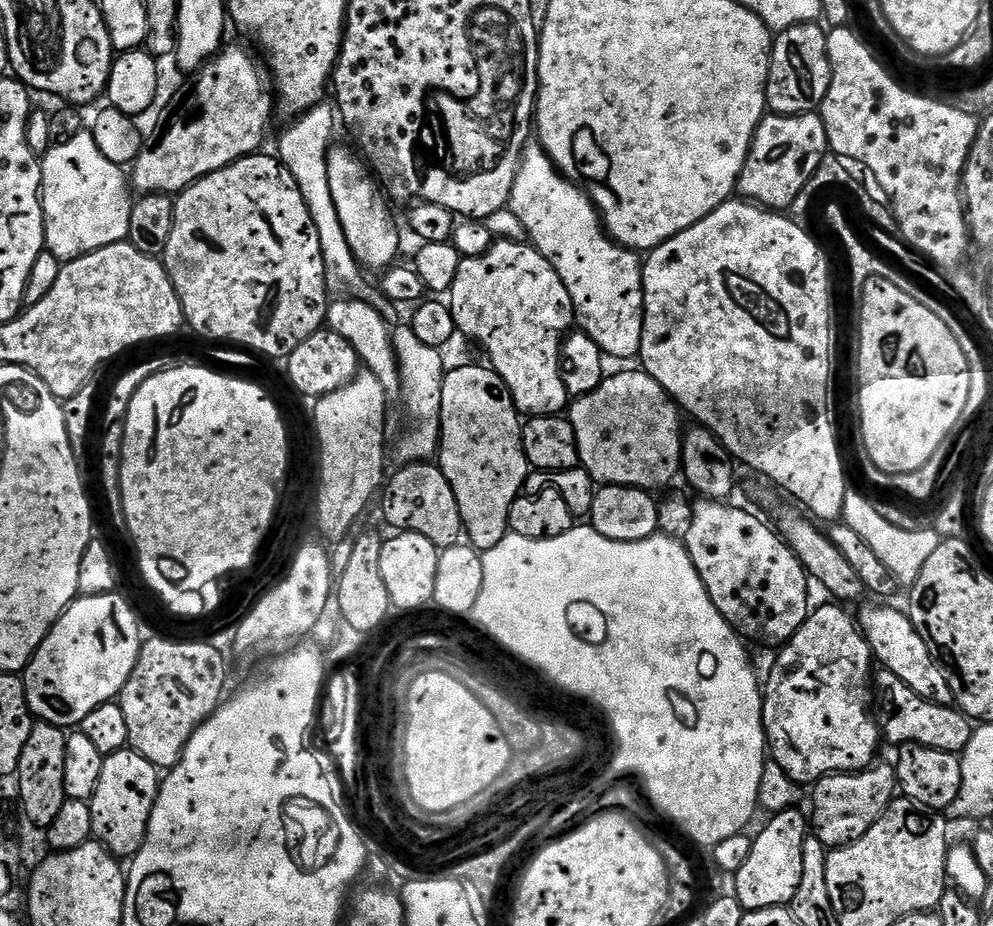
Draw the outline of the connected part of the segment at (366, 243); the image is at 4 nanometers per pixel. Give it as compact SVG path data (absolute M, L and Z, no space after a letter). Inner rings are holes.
M333 146L329 150L330 194L334 194L334 206L338 206L342 230L346 230L346 240L360 267L364 270L369 268L384 270L397 263L400 232L392 221L392 212L388 209L389 201L377 177L370 171L369 165L355 151L353 152L347 152L340 146Z

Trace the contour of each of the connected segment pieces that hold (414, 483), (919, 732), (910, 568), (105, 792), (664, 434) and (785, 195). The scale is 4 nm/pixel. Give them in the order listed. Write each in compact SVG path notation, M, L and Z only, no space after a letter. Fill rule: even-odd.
M439 463L405 464L397 469L382 492L384 516L392 530L422 534L441 550L461 543L464 523L462 514L458 514L458 498L454 498L454 490L450 490L450 482L446 482Z
M881 671L874 680L878 689L878 723L882 736L895 746L906 744L921 744L927 748L937 748L957 754L964 751L970 742L974 724L963 712L952 706L938 706L924 700L906 682L902 682L893 672ZM881 700L881 704L880 704Z
M850 490L846 494L842 520L850 530L854 530L854 534L858 534L858 538L862 538L862 542L866 542L866 546L870 546L870 550L874 550L874 554L882 562L882 566L886 566L889 577L895 583L897 580L904 586L918 582L918 574L922 574L922 566L926 566L926 562L934 555L934 550L938 550L938 546L942 542L935 527L924 526L913 532L891 525L883 517L881 509L875 508L862 493L856 492L856 490Z
M129 747L104 758L102 775L98 777L98 790L94 790L90 801L92 835L100 847L117 858L135 856L148 833L150 814L154 810L161 783L162 776L158 769Z
M622 372L607 375L595 391L575 399L568 410L568 419L574 426L578 442L581 467L591 474L592 480L600 486L622 485L624 488L657 490L677 479L681 471L681 446L683 427L680 428L680 410L668 397L664 388L650 378L647 372Z
M765 115L754 134L752 150L740 175L739 195L765 210L791 209L794 198L802 194L802 186L810 182L829 152L826 130L819 115Z

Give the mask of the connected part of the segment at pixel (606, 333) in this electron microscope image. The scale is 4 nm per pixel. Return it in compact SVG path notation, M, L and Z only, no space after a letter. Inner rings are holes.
M539 142L529 143L524 150L520 173L516 175L514 190L508 199L508 208L525 227L527 243L537 248L542 258L546 258L546 262L558 270L558 278L562 278L562 286L566 286L574 302L579 331L589 336L605 357L613 356L616 360L639 357L644 325L644 270L641 257L631 249L623 248L608 235L604 221L588 193L556 169L556 163L548 157L548 151Z

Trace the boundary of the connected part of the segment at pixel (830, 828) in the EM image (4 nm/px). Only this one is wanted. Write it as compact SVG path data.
M879 764L866 768L863 772L833 774L831 776L823 776L821 780L816 781L810 792L810 804L812 800L810 828L815 836L824 843L825 848L829 850L844 848L846 845L854 843L858 838L862 838L862 834L866 834L866 830L870 830L870 826L874 826L874 822L878 822L880 815L892 803L898 792L896 787L896 769L889 765L887 768L886 765Z

